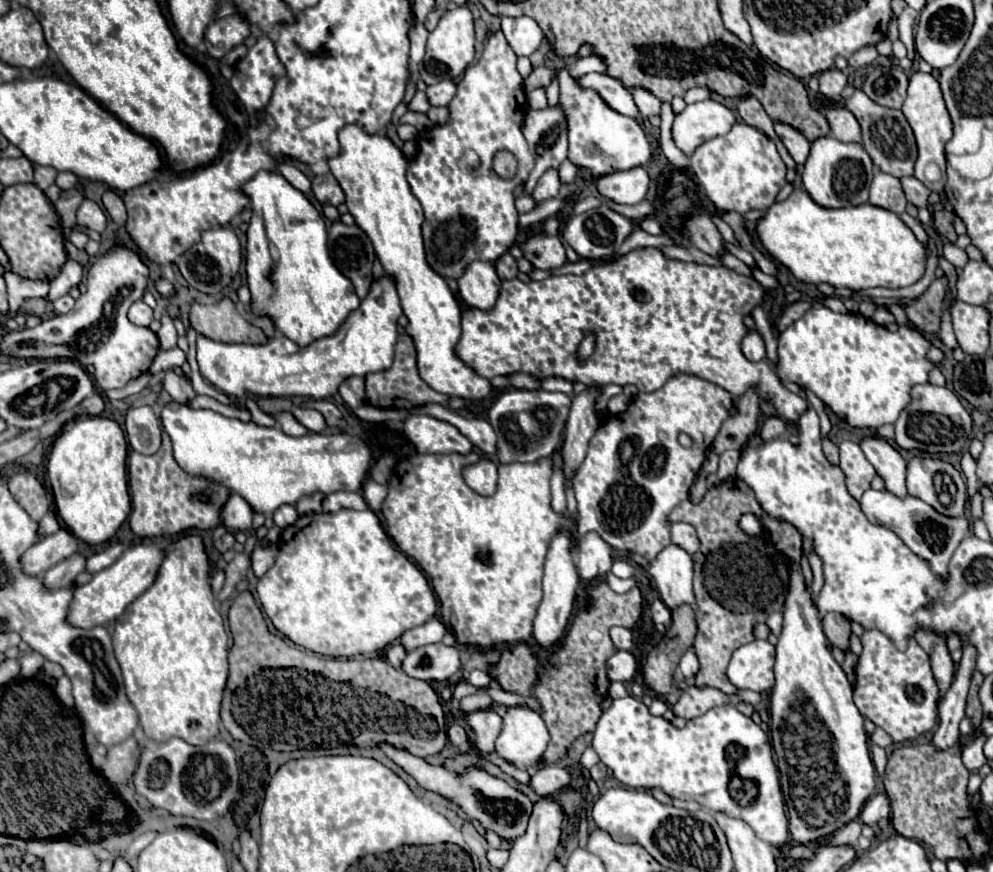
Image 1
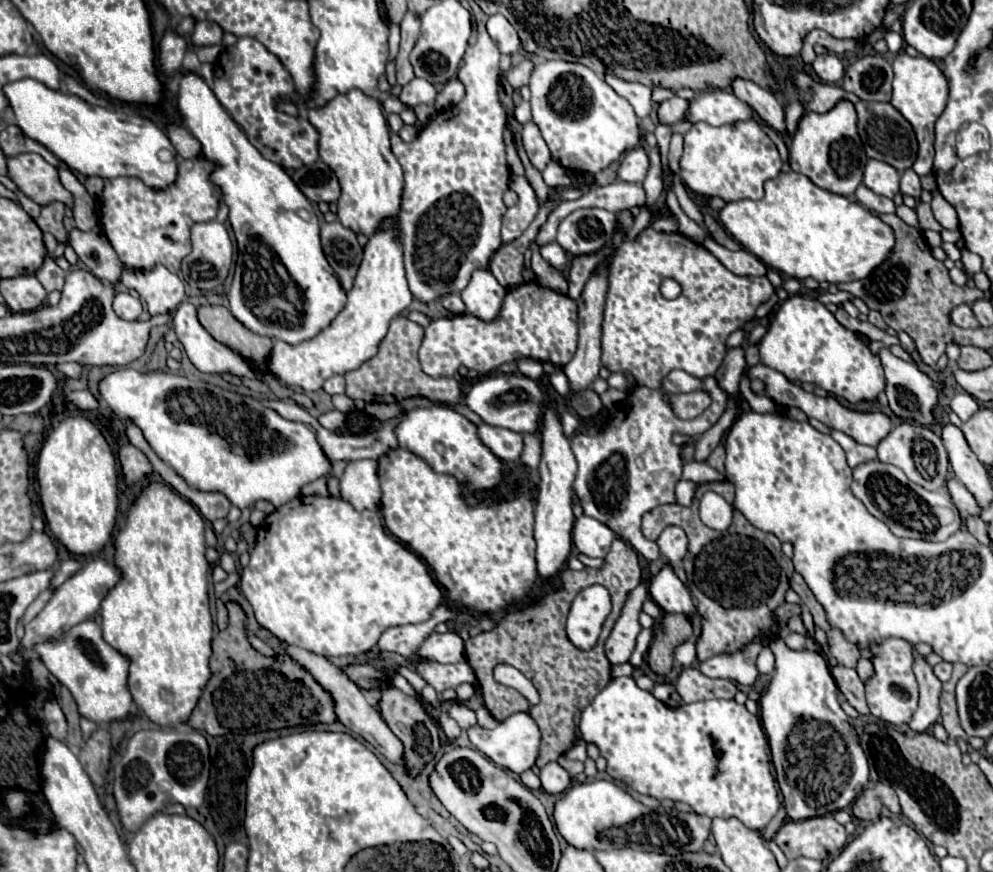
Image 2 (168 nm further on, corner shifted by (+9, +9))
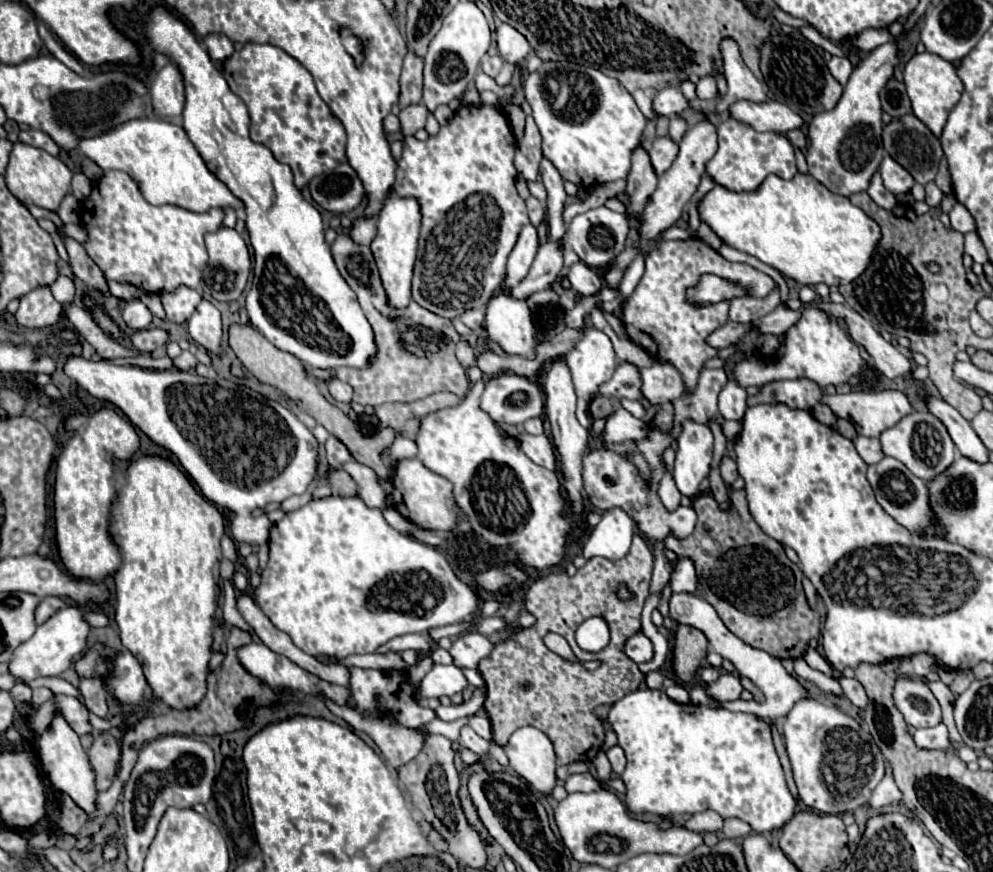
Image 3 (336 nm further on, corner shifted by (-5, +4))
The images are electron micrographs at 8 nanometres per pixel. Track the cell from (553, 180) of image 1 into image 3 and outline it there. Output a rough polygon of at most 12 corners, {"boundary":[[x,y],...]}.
{"boundary":[[522,227],[508,257],[504,289],[516,287],[538,251],[538,231]]}

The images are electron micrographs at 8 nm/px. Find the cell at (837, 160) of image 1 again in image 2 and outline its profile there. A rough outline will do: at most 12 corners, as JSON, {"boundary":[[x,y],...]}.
{"boundary":[[854,104],[806,112],[788,162],[852,198],[868,162]]}

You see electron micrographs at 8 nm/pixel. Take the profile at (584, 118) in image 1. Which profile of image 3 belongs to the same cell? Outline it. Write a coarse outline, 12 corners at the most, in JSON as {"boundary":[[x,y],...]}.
{"boundary":[[598,69],[526,79],[542,151],[566,181],[624,179],[646,117]]}

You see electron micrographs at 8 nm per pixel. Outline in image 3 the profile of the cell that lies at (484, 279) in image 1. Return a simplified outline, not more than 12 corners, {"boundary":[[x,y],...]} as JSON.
{"boundary":[[488,301],[486,331],[510,355],[532,359],[534,325],[526,301]]}

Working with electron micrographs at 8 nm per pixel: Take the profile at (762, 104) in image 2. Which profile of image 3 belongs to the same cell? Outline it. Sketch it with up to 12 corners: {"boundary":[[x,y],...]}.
{"boundary":[[724,39],[728,93],[718,113],[740,99],[768,101],[764,85],[744,65],[738,45]]}

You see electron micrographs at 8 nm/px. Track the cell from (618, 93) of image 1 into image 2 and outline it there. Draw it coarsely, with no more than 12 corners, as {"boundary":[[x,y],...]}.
{"boundary":[[612,74],[604,80],[634,106],[638,118],[652,112],[652,88]]}

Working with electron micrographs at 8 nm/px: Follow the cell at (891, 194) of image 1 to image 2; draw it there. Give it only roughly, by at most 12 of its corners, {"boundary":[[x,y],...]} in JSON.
{"boundary":[[868,160],[864,184],[886,198],[900,192],[900,172]]}

